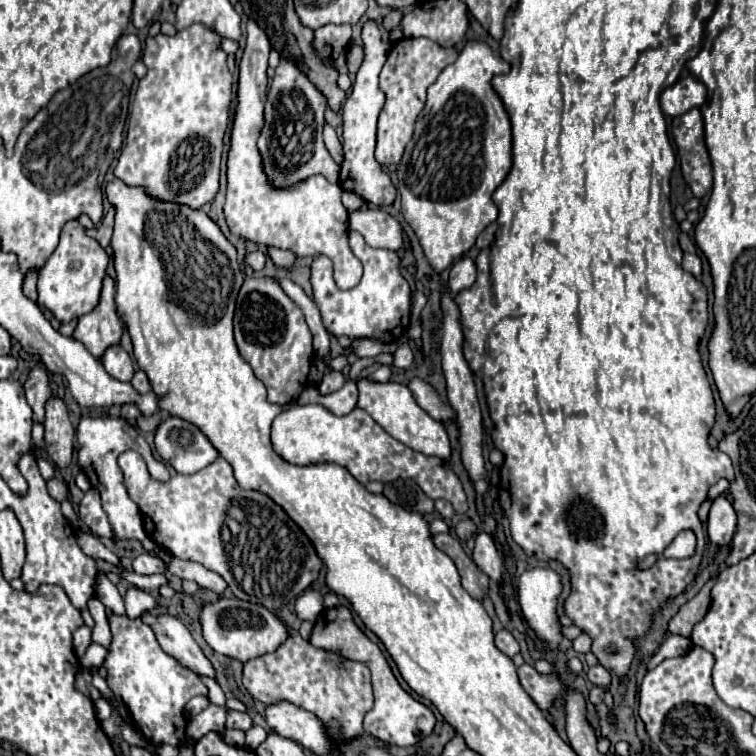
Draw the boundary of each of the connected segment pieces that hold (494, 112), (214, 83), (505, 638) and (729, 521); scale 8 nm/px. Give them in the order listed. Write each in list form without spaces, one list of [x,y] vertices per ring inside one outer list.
[[[469,40],[459,52],[459,58],[439,74],[435,84],[427,88],[425,110],[417,118],[415,134],[405,146],[405,154],[397,168],[401,212],[417,234],[435,272],[445,270],[461,258],[475,244],[479,232],[497,218],[497,206],[493,204],[491,194],[511,170],[511,122],[499,94],[491,86],[491,78],[501,74],[503,66],[505,60],[493,54],[485,42]]]
[[[187,26],[175,36],[147,36],[143,62],[147,76],[139,80],[135,102],[131,108],[127,140],[121,148],[115,176],[131,186],[145,186],[151,196],[201,208],[219,192],[219,164],[223,154],[223,138],[231,122],[233,74],[227,68],[227,54],[221,50],[221,40],[207,26]]]
[[[499,630],[497,634],[495,634],[495,646],[505,654],[505,656],[509,656],[509,658],[513,658],[517,652],[519,652],[519,644],[517,644],[517,640],[511,636],[511,632],[507,632],[507,630]]]
[[[721,494],[719,498],[713,500],[713,506],[709,510],[709,520],[707,520],[709,540],[717,546],[731,544],[735,526],[737,526],[737,514],[735,514],[731,502]]]

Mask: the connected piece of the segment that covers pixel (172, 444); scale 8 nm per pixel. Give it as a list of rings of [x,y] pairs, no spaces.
[[[175,416],[165,418],[157,426],[155,448],[159,456],[179,474],[195,474],[219,456],[207,436],[195,424]]]

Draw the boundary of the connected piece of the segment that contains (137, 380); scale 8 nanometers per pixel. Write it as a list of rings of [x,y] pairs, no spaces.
[[[137,370],[137,372],[135,372],[135,376],[131,378],[131,384],[133,384],[133,388],[135,388],[139,394],[151,392],[151,384],[149,384],[147,374],[145,374],[143,370]]]

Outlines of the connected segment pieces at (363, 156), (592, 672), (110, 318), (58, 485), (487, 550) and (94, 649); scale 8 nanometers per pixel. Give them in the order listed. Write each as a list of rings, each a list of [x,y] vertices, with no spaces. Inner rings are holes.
[[[375,20],[365,22],[365,26],[361,30],[361,38],[363,38],[365,58],[363,58],[363,64],[357,72],[353,92],[343,104],[343,152],[345,152],[345,160],[341,164],[339,184],[343,190],[357,192],[367,204],[387,206],[395,200],[397,192],[395,192],[389,176],[381,170],[381,164],[375,160],[373,154],[375,154],[377,118],[379,118],[379,112],[381,112],[383,102],[385,102],[385,94],[383,94],[383,90],[379,90],[377,80],[379,80],[379,72],[383,68],[383,62],[387,60],[387,50],[389,50],[383,46],[389,46],[389,42],[383,40],[381,26]]]
[[[599,664],[587,670],[587,678],[589,678],[589,682],[595,684],[595,686],[607,686],[607,684],[611,682],[611,674],[609,674],[609,670],[605,670],[605,668],[599,666]]]
[[[105,276],[99,304],[91,314],[79,318],[79,324],[73,332],[73,338],[85,344],[85,348],[95,358],[101,358],[105,348],[117,344],[123,334],[123,324],[115,312],[113,296],[115,296],[115,282],[111,276]]]
[[[53,478],[53,480],[49,480],[49,482],[47,482],[47,490],[49,490],[49,494],[51,494],[57,502],[67,500],[69,490],[67,490],[67,484],[65,484],[65,482],[61,482],[61,480]]]
[[[477,532],[475,534],[475,548],[473,548],[473,560],[483,570],[493,584],[503,584],[503,558],[495,548],[495,542],[491,534]]]
[[[89,646],[87,652],[85,652],[85,656],[81,658],[81,664],[87,666],[87,668],[89,666],[99,666],[103,662],[105,654],[107,654],[107,650],[103,646]]]

